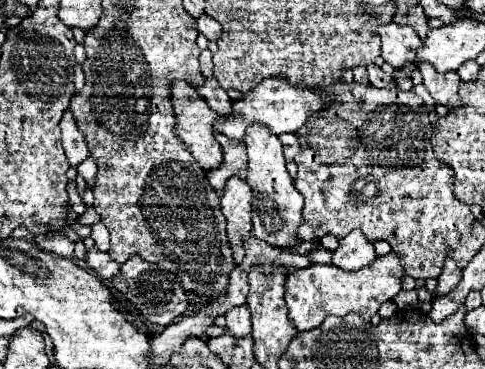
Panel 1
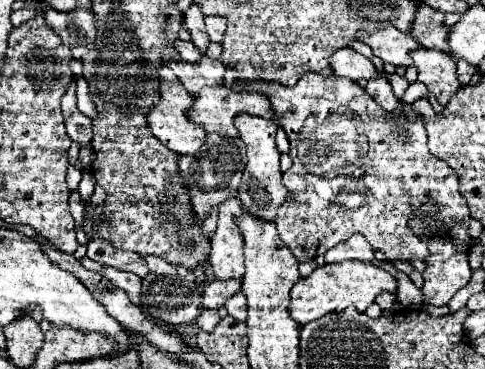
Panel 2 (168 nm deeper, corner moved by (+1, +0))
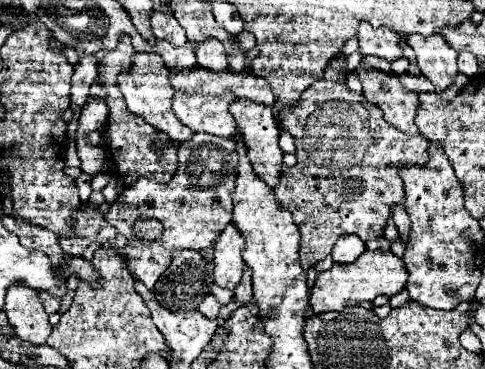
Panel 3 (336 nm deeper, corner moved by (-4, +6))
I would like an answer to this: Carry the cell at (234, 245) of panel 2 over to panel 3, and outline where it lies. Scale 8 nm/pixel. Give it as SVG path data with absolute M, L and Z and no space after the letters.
M227 225L223 233L219 233L219 239L213 249L213 281L225 289L235 289L241 281L245 261L241 257L245 249L243 235L239 235L239 229L235 225Z

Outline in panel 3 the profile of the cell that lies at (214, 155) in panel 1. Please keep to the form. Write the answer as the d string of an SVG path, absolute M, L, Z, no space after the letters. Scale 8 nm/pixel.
M137 53L137 55L133 57L133 67L131 67L131 71L121 73L119 79L117 79L117 83L119 83L121 91L123 91L123 97L125 97L125 101L127 101L129 111L141 115L141 117L143 117L149 125L153 125L157 131L167 133L167 137L171 137L171 141L175 141L175 143L189 141L189 139L193 137L191 129L187 129L187 127L175 117L175 113L173 113L173 109L171 109L173 93L175 93L177 89L173 89L171 85L159 85L159 83L157 83L157 81L159 81L157 77L153 79L151 75L141 75L141 73L139 73L139 63L141 63L141 53Z

